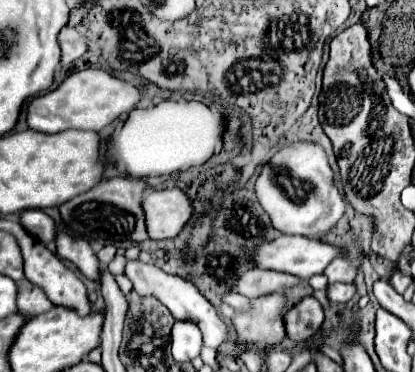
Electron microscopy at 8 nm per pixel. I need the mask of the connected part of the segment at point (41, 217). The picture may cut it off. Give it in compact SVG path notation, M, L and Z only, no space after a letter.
M26 210L20 214L20 224L38 240L54 240L54 220L42 210Z

